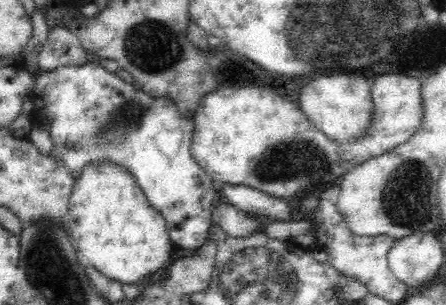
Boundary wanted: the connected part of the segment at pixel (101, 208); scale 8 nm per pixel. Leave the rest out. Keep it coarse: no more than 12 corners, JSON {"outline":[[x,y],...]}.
{"outline":[[87,163],[65,224],[80,263],[121,284],[175,245],[127,168]]}

